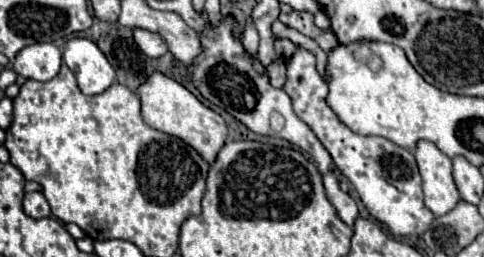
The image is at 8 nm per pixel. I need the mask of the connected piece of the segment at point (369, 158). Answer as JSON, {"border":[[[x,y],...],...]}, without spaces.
{"border":[[[298,49],[286,63],[286,85],[284,91],[290,95],[294,113],[316,133],[320,143],[332,155],[336,167],[350,179],[356,187],[368,213],[382,221],[392,235],[422,235],[434,221],[434,213],[424,205],[422,177],[418,173],[416,159],[404,147],[382,139],[364,137],[350,131],[336,113],[326,105],[328,85],[316,69],[316,59],[310,51]]]}

